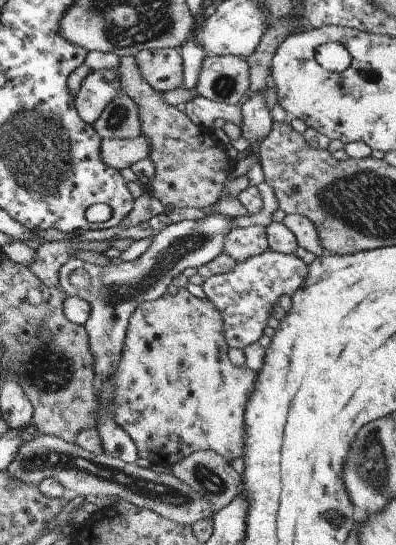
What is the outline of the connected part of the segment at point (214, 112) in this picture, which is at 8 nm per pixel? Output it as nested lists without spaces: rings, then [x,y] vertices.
[[[200,95],[194,96],[190,101],[180,107],[192,124],[200,126],[204,131],[212,129],[212,121],[222,118],[225,122],[232,122],[234,126],[242,126],[242,113],[240,105],[227,105],[212,102]]]

